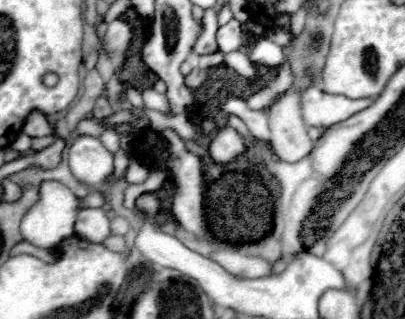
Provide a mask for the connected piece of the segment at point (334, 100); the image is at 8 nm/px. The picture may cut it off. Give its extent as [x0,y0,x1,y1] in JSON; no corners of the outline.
[300,85,372,129]

